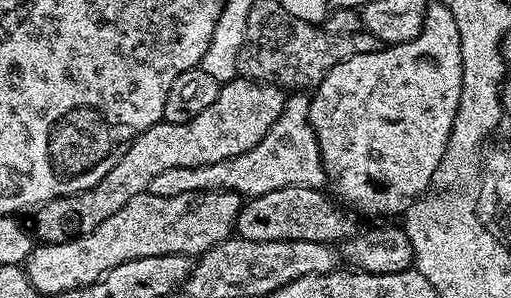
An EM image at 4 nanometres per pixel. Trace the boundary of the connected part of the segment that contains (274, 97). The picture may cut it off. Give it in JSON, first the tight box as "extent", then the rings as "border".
{"extent":[38,78,284,244],"border":[[[242,78],[228,80],[220,87],[217,102],[201,110],[197,118],[184,124],[160,122],[142,132],[97,186],[41,205],[38,215],[43,227],[42,243],[60,244],[97,230],[97,226],[101,226],[105,218],[117,214],[129,198],[146,192],[149,182],[164,170],[177,170],[177,166],[213,166],[213,162],[225,162],[237,158],[237,154],[245,154],[245,150],[253,150],[253,146],[269,134],[273,122],[281,118],[284,99],[284,89],[276,85],[258,84],[255,80]]]}

